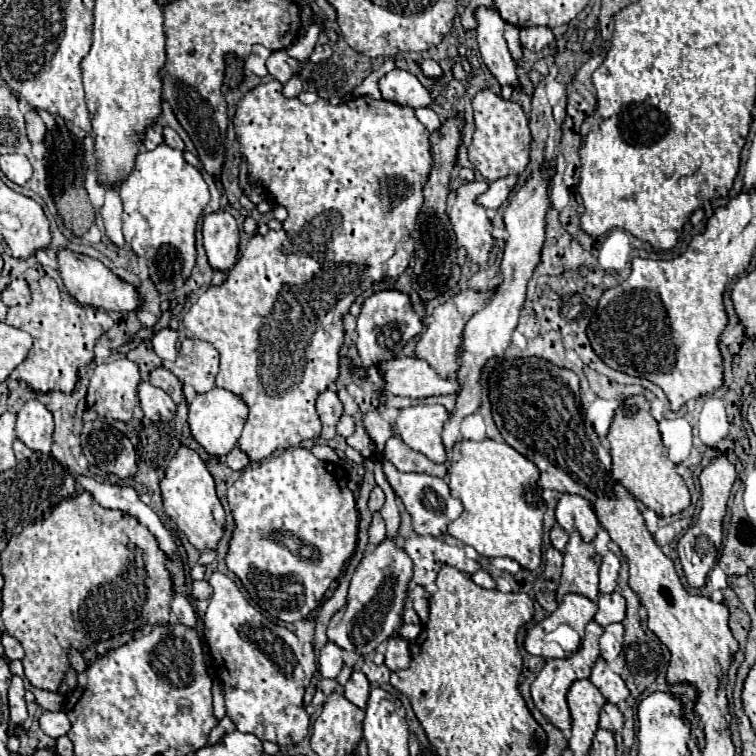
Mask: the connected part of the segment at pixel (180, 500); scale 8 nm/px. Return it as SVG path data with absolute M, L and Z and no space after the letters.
M180 447L178 455L170 461L170 467L160 487L162 487L164 511L178 525L178 531L182 531L198 551L216 549L216 543L224 533L224 509L220 499L216 497L214 479L208 473L204 461L198 457L198 453Z

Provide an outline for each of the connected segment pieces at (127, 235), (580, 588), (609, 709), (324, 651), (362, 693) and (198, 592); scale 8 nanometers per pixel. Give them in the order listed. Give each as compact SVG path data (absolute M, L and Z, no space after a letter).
M160 143L154 151L142 151L136 155L134 169L126 175L120 185L120 199L124 203L122 223L124 239L128 247L138 255L148 259L150 279L160 293L172 293L196 263L194 231L202 215L202 209L210 201L208 185L202 173L184 161L184 153Z
M578 531L570 533L566 551L564 551L564 567L558 585L558 593L578 593L596 601L598 597L598 563L602 557L596 553L594 543L582 541Z
M606 701L604 707L602 707L602 711L600 711L600 725L602 725L604 729L608 729L608 731L618 731L618 729L622 729L624 717L622 717L620 709L618 709L616 705L612 705L612 703Z
M328 641L318 653L318 671L320 671L320 675L334 679L340 673L342 665L344 665L342 649Z
M352 671L352 677L348 679L348 683L344 685L344 697L354 703L356 707L364 709L366 701L368 701L368 679L362 671Z
M194 581L194 589L192 589L192 595L196 599L206 599L212 595L212 587L208 581Z

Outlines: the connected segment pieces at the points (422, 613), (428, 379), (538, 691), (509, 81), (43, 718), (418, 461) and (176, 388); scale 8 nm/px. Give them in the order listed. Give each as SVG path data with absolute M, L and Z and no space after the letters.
M416 597L416 599L412 599L412 607L414 607L414 611L418 613L418 617L420 617L422 625L424 625L426 619L428 619L428 601L426 601L426 597Z
M396 357L378 363L380 375L384 379L386 393L424 399L432 395L452 395L458 391L458 383L438 377L430 365L418 357Z
M590 621L586 625L584 639L582 639L578 651L574 655L570 655L568 659L548 659L544 669L538 673L538 677L534 679L534 683L530 687L532 701L534 701L536 709L560 731L570 729L570 711L568 711L568 705L566 705L566 691L572 685L572 681L590 677L590 667L594 665L594 659L600 655L600 651L598 651L598 637L600 635L602 635L602 627L596 621Z
M478 7L474 11L474 19L478 21L476 33L478 33L478 47L482 61L486 63L490 73L498 79L500 85L518 87L516 65L504 39L506 21L500 17L496 9L488 7Z
M44 711L40 715L40 729L48 735L48 737L62 737L68 733L70 729L70 721L66 717L64 711Z
M390 437L386 441L386 449L384 449L386 459L390 459L390 463L394 463L396 469L400 471L414 471L414 473L428 473L428 475L436 475L436 477L444 477L446 475L446 467L442 463L434 463L430 459L426 459L426 455L410 449L400 437Z
M164 367L154 369L154 371L150 373L150 383L152 383L154 387L164 389L164 391L172 397L172 401L174 401L176 405L180 405L180 403L184 401L182 383L180 383L180 381L178 381L178 377L176 377L174 373L170 373L168 369L164 369Z

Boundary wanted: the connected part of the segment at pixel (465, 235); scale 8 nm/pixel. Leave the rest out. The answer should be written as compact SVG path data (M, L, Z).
M486 181L464 183L448 209L458 247L464 247L468 251L468 257L478 265L484 265L488 261L488 253L494 245L492 225L486 217L486 209L474 203L474 199L482 195L486 187Z

